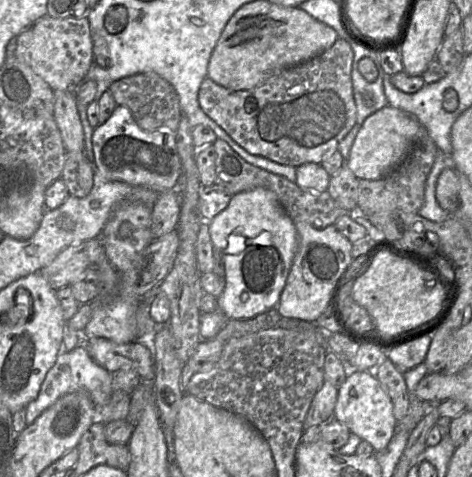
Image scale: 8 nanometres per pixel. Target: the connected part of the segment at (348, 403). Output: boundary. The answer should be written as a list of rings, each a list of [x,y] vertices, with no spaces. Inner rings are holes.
[[[356,371],[346,377],[338,388],[333,418],[346,425],[351,433],[370,443],[376,453],[387,448],[397,424],[391,399],[382,388],[374,371]]]

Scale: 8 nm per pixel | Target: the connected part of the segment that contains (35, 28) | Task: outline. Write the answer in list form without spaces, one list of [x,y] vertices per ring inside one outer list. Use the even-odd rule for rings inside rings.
[[[43,16],[17,36],[16,59],[40,76],[53,91],[75,91],[89,71],[93,61],[93,42],[90,23],[86,16],[81,18],[52,18]]]

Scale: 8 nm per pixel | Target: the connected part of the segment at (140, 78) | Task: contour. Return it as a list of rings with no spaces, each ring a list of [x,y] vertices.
[[[145,72],[113,82],[108,91],[119,106],[126,106],[137,125],[145,131],[163,130],[175,133],[181,120],[179,97],[173,86],[154,72]]]

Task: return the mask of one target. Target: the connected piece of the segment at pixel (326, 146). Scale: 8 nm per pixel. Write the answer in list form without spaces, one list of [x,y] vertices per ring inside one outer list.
[[[342,38],[314,58],[272,75],[260,85],[247,90],[230,90],[206,77],[198,92],[203,112],[219,125],[248,153],[261,156],[281,165],[298,167],[305,163],[321,164],[337,150],[340,141],[356,124],[351,70],[353,50]]]

